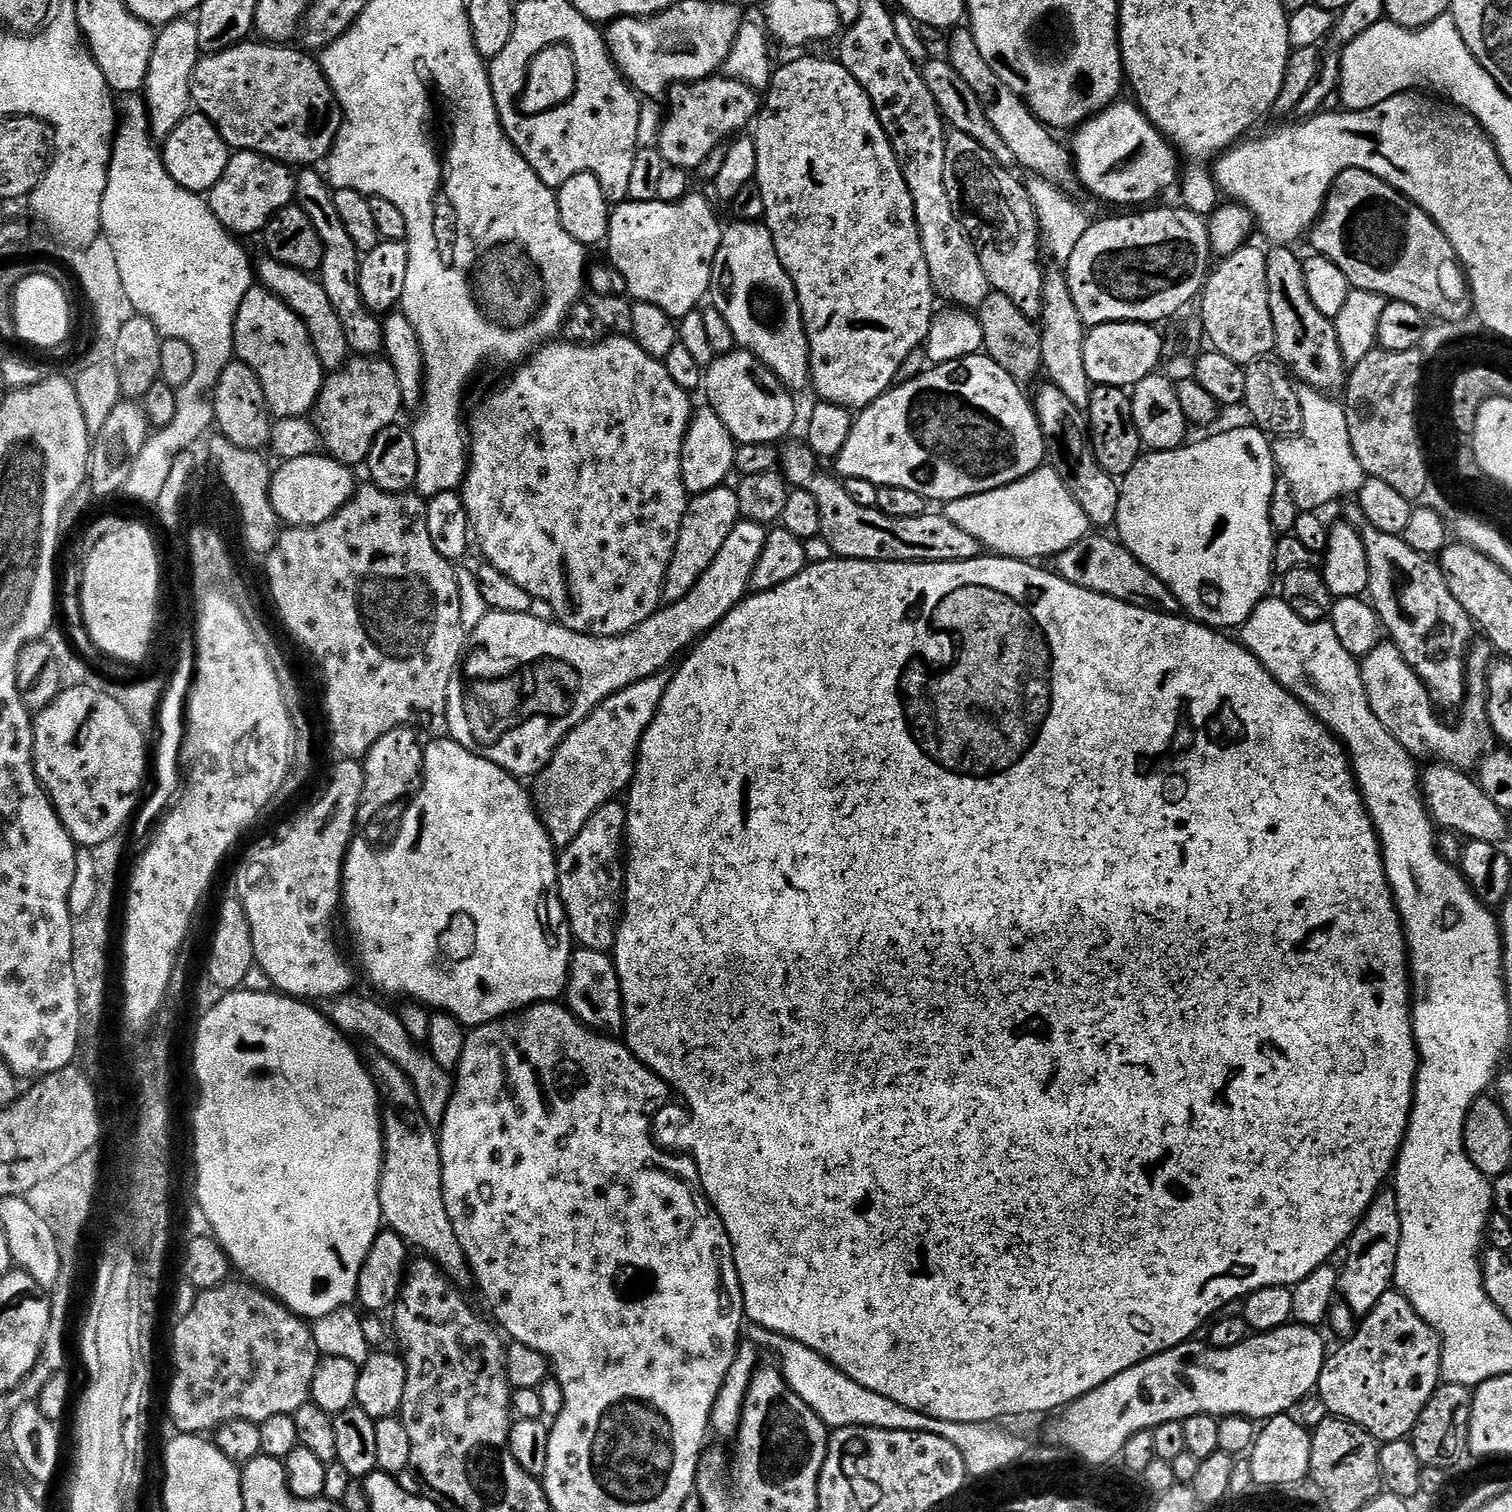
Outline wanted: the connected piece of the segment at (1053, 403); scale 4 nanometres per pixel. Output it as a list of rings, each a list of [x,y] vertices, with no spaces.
[[[1051,391],[1035,397],[1034,407],[1040,418],[1040,427],[1044,430],[1044,442],[1049,453],[1064,451],[1064,457],[1058,463],[1058,471],[1064,477],[1064,483],[1072,489],[1072,494],[1088,515],[1089,525],[1100,530],[1108,530],[1115,525],[1119,514],[1120,485],[1117,477],[1111,476],[1098,462],[1090,443],[1087,423],[1082,422],[1081,409],[1075,408],[1070,398],[1057,395],[1052,400]]]

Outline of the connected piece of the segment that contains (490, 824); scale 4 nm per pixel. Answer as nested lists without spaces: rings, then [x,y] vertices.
[[[436,740],[425,747],[422,783],[411,797],[407,805],[409,808],[400,820],[400,829],[389,848],[371,848],[361,838],[353,839],[348,854],[344,857],[342,916],[343,919],[344,916],[348,919],[348,932],[352,935],[360,968],[368,975],[370,983],[376,984],[381,980],[386,987],[392,988],[396,996],[408,996],[404,998],[429,1009],[448,1013],[464,1026],[479,1026],[489,1024],[491,1020],[503,1020],[513,1012],[519,1012],[521,1008],[559,1001],[568,985],[568,968],[572,962],[574,941],[556,881],[558,852],[537,815],[529,789],[524,789],[520,785],[523,783],[502,770],[502,766],[490,762],[479,751],[468,748],[463,748],[456,740]]]

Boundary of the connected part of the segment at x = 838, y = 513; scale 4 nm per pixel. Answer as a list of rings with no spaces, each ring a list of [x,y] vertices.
[[[807,443],[787,444],[783,445],[785,448],[779,449],[779,471],[793,489],[801,488],[814,494],[820,507],[823,539],[828,539],[828,544],[836,551],[833,553],[837,557],[846,560],[881,560],[882,562],[898,562],[899,564],[941,564],[942,562],[966,562],[967,560],[976,560],[981,556],[982,545],[978,542],[978,538],[966,534],[966,530],[960,529],[959,526],[954,526],[951,515],[887,516],[886,513],[880,512],[879,507],[858,506],[858,502],[854,502],[854,498],[850,498],[843,483],[835,475],[832,477],[820,472],[818,457],[811,451]]]

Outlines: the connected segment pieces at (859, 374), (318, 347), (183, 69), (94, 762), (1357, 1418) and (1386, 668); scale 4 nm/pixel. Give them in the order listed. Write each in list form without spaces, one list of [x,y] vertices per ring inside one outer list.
[[[808,56],[805,60],[792,60],[789,64],[784,64],[775,69],[771,76],[771,83],[766,89],[766,99],[763,101],[763,115],[755,121],[754,139],[756,142],[756,179],[754,181],[758,187],[762,190],[762,202],[764,203],[764,218],[763,223],[766,225],[768,233],[772,235],[772,241],[776,247],[776,253],[778,258],[782,262],[784,271],[790,274],[790,278],[794,282],[796,287],[796,297],[800,303],[800,313],[804,315],[804,326],[809,329],[808,333],[808,359],[812,362],[812,374],[810,377],[811,387],[816,387],[817,397],[821,401],[828,401],[832,404],[837,404],[839,407],[847,408],[849,410],[863,410],[868,407],[869,404],[873,404],[876,399],[880,397],[883,392],[888,391],[897,383],[898,377],[896,375],[900,372],[900,367],[907,362],[912,356],[912,351],[916,347],[923,345],[928,338],[928,331],[932,325],[932,317],[934,315],[934,307],[932,308],[932,300],[934,301],[934,293],[932,291],[932,279],[930,278],[930,270],[928,269],[928,263],[926,262],[926,254],[922,250],[922,242],[920,241],[920,231],[916,225],[916,215],[914,214],[914,202],[912,201],[912,195],[910,190],[906,186],[906,178],[902,174],[899,162],[896,161],[896,155],[892,149],[892,143],[888,140],[886,130],[882,126],[882,122],[878,118],[876,108],[872,105],[872,99],[866,94],[866,90],[862,87],[851,74],[845,70],[843,64],[832,60],[815,60],[814,57]]]
[[[269,256],[262,257],[260,264],[256,266],[257,281],[277,299],[283,300],[288,307],[296,313],[303,322],[315,347],[315,352],[319,356],[325,371],[332,372],[345,367],[344,364],[350,357],[348,339],[342,330],[342,322],[330,302],[329,295],[321,281],[312,277],[309,273],[298,271],[294,267],[288,267],[284,263]]]
[[[192,18],[172,20],[156,32],[156,45],[150,58],[150,70],[142,89],[144,103],[148,105],[148,123],[152,125],[152,135],[167,138],[176,129],[178,122],[185,120],[193,107],[192,75],[196,64],[202,59],[197,21]]]
[[[87,686],[81,688],[72,688],[60,694],[53,701],[51,707],[41,711],[35,717],[35,734],[36,734],[36,747],[34,749],[34,756],[37,761],[48,760],[48,782],[46,781],[46,791],[53,804],[56,805],[56,811],[60,814],[60,820],[71,834],[72,839],[76,841],[77,845],[83,846],[88,850],[99,849],[101,844],[105,844],[107,840],[115,840],[121,834],[120,831],[124,827],[129,827],[130,821],[135,817],[138,811],[138,805],[141,803],[142,795],[140,791],[144,788],[144,775],[149,775],[150,772],[150,748],[144,745],[146,740],[145,733],[138,730],[138,726],[130,718],[130,714],[126,714],[126,710],[122,710],[122,706],[118,706],[118,702],[114,702],[114,698],[107,696],[103,690],[97,690]]]
[[[1389,1294],[1378,1302],[1375,1312],[1363,1317],[1358,1328],[1359,1334],[1341,1343],[1336,1353],[1329,1355],[1326,1368],[1331,1372],[1348,1372],[1345,1376],[1325,1375],[1318,1385],[1318,1396],[1324,1399],[1333,1417],[1349,1420],[1362,1426],[1377,1441],[1402,1440],[1412,1435],[1412,1427],[1418,1422],[1426,1402],[1442,1383],[1442,1341],[1434,1329],[1414,1310],[1407,1298]]]
[[[1381,642],[1369,656],[1363,657],[1360,673],[1366,699],[1376,714],[1379,727],[1385,728],[1388,731],[1385,733],[1400,743],[1413,758],[1432,756],[1428,758],[1450,764],[1454,768],[1472,770],[1493,751],[1494,733],[1488,719],[1488,698],[1483,683],[1467,685],[1462,705],[1464,717],[1457,728],[1451,728],[1440,721],[1441,713],[1434,707],[1432,693],[1419,674],[1404,661],[1404,656],[1396,649],[1395,644]]]

